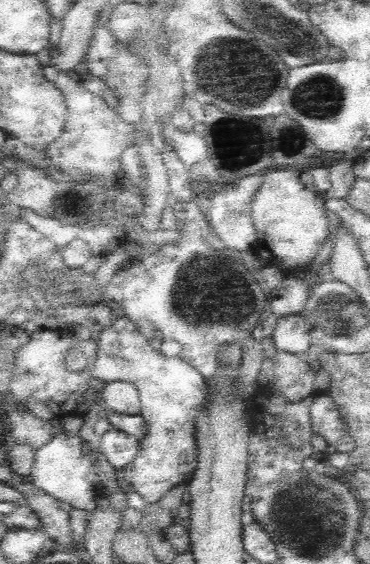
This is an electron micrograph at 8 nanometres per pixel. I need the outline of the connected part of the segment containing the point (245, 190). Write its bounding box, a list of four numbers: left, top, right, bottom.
[208,175,265,249]

